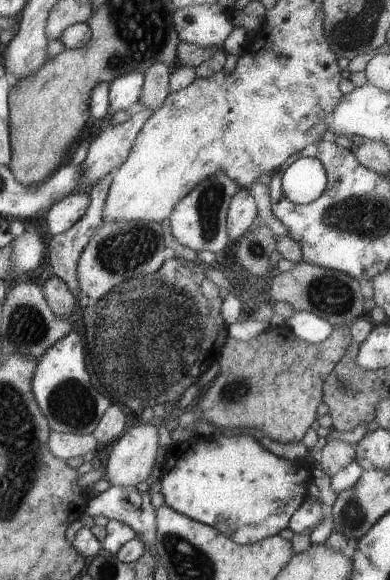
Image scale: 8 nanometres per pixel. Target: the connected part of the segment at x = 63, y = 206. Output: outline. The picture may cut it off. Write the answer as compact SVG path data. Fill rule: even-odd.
M70 194L56 202L45 216L45 228L51 235L61 234L72 227L87 210L89 194Z

